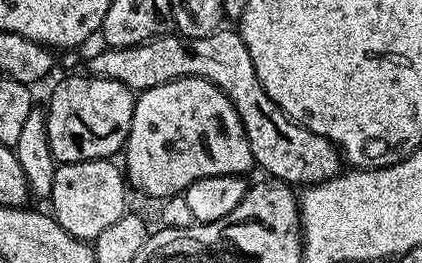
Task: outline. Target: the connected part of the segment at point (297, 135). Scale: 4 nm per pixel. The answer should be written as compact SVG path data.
M221 27L215 33L201 37L169 35L156 37L152 41L134 47L122 47L121 49L104 47L101 50L101 53L96 53L89 59L87 72L94 77L114 79L133 91L158 87L167 81L176 81L179 77L204 77L208 81L213 81L231 99L232 106L238 111L244 134L250 143L252 160L257 166L261 165L268 172L265 174L269 178L282 181L289 187L297 187L296 185L307 187L340 176L342 172L340 150L322 135L314 135L309 129L299 125L297 121L291 121L286 115L286 111L282 111L282 107L278 107L278 103L274 103L274 99L270 99L270 95L266 95L266 91L254 71L250 51L246 51L246 43L240 38L239 32L232 30L231 33L227 27Z

